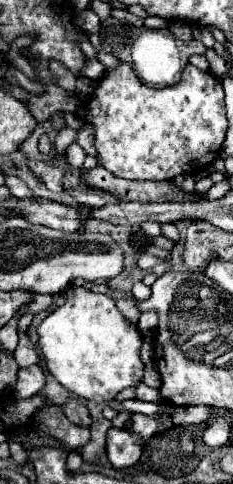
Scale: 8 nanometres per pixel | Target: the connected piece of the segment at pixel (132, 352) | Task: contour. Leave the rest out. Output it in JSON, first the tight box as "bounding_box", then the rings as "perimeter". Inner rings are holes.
{"bounding_box":[39,287,143,404],"perimeter":[[[82,287],[75,291],[77,296],[51,312],[39,326],[39,346],[49,374],[69,392],[91,402],[109,404],[123,388],[137,386],[143,380],[143,334],[119,312],[111,296]]]}

